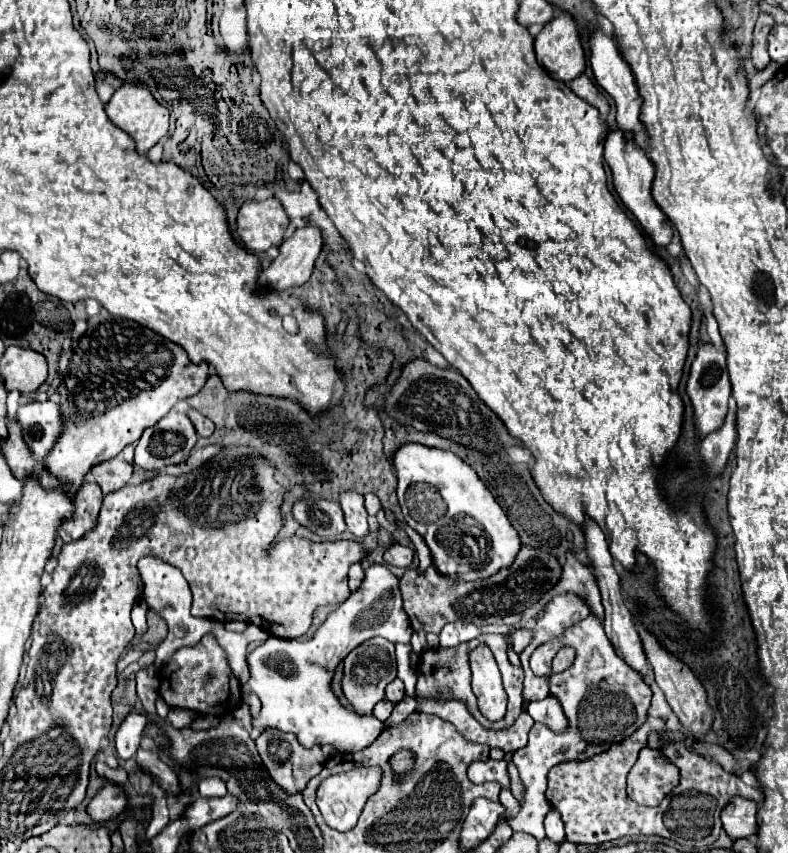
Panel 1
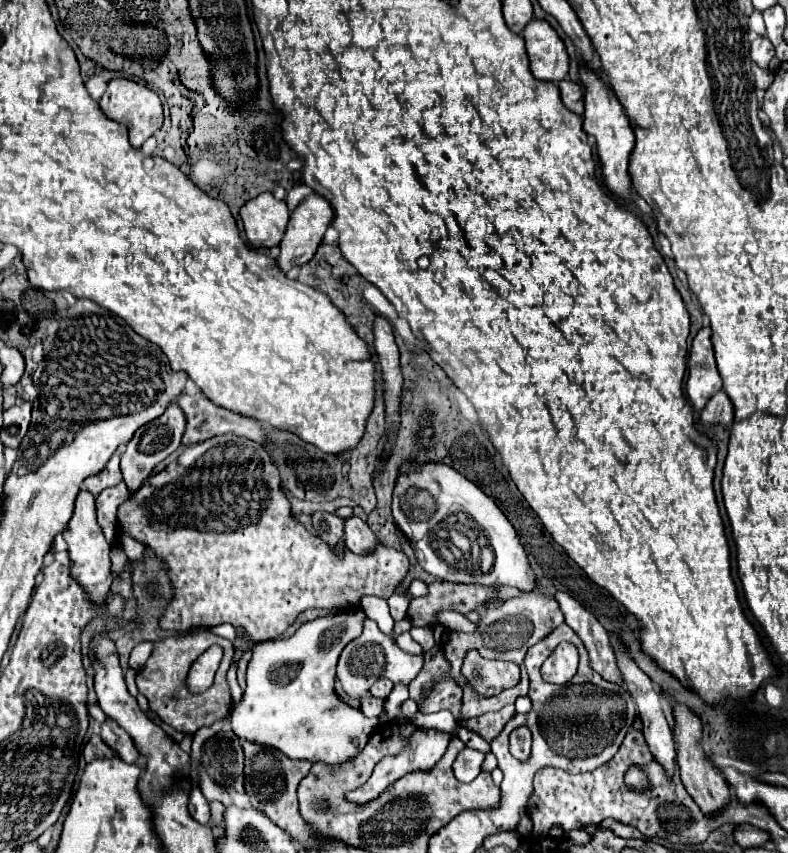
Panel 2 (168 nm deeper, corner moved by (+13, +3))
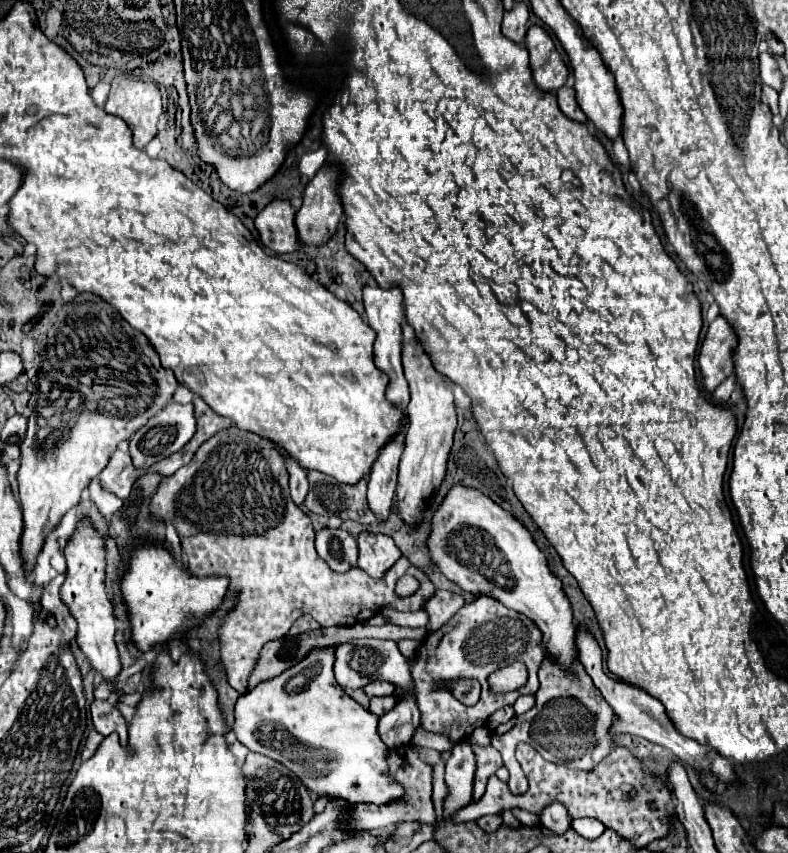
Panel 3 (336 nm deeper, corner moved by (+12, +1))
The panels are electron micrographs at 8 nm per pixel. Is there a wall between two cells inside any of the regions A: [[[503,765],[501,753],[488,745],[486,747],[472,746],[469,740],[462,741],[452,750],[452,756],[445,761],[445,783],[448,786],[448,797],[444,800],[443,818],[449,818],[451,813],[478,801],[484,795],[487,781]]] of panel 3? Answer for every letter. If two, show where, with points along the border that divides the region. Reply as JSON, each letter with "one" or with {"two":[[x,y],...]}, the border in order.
{"A":{"two":[[473,746],[472,750],[476,761],[472,784],[473,800]]}}

